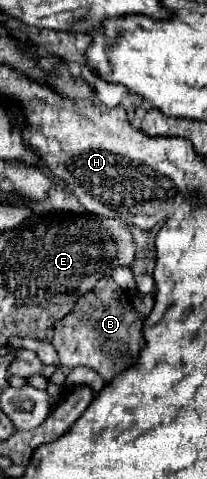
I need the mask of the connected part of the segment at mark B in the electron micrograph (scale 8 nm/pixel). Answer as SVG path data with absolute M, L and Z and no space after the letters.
M103 276L99 286L83 294L77 304L81 304L77 306L79 312L71 312L55 324L51 344L59 354L61 366L87 366L97 370L103 380L109 382L113 376L135 364L143 346L143 320L133 310L125 290L121 290L111 276Z

